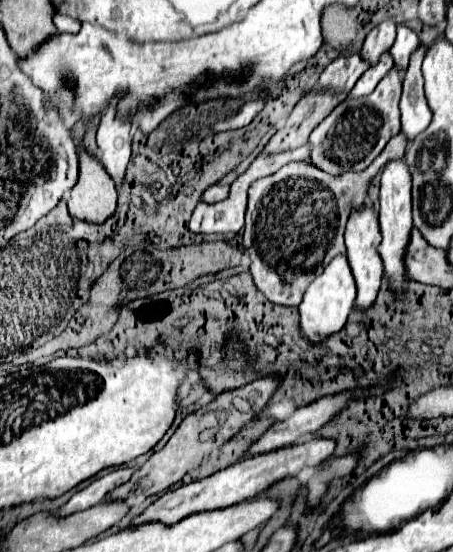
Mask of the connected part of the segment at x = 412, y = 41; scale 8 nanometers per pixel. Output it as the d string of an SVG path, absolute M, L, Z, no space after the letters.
M399 25L397 27L397 39L391 47L391 55L395 59L395 65L401 67L401 71L405 71L405 67L409 65L409 55L417 49L419 45L419 37L417 33L413 33L413 29Z

